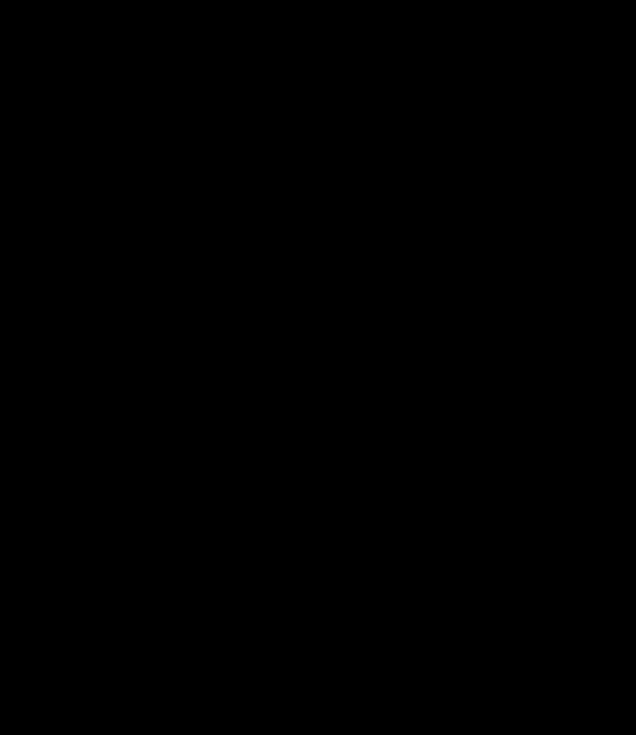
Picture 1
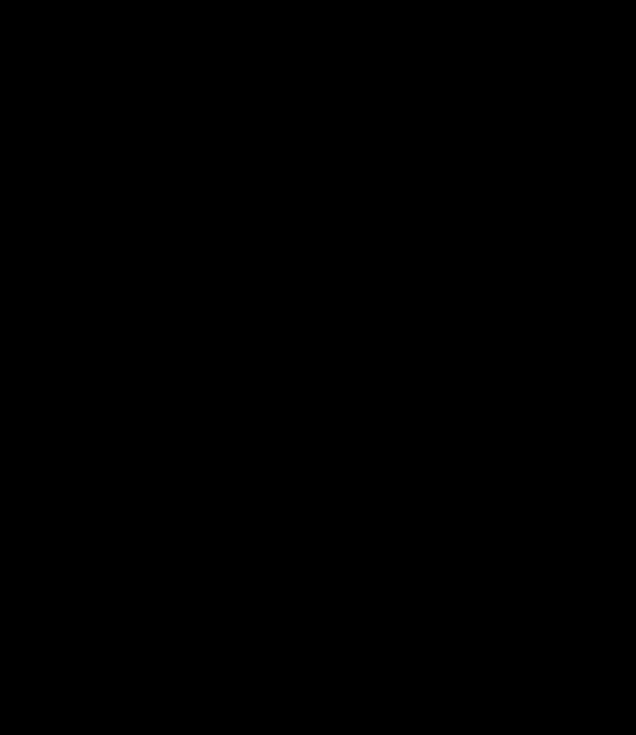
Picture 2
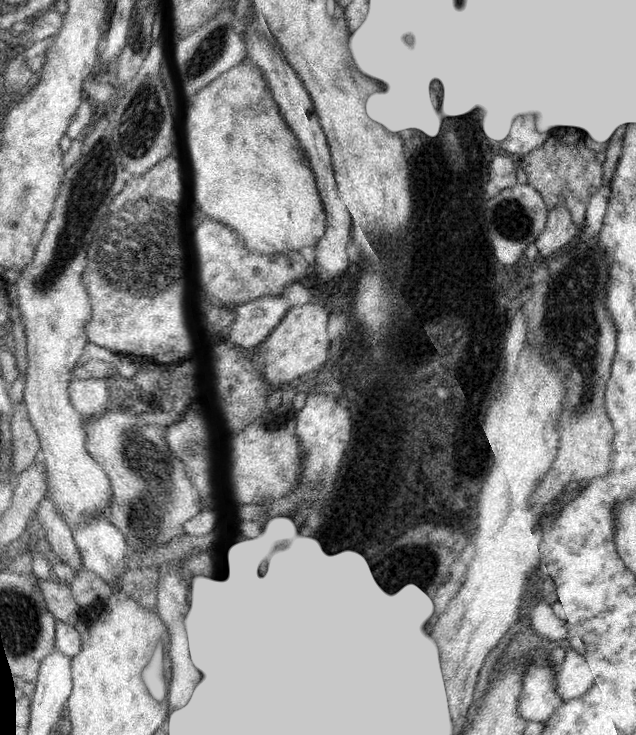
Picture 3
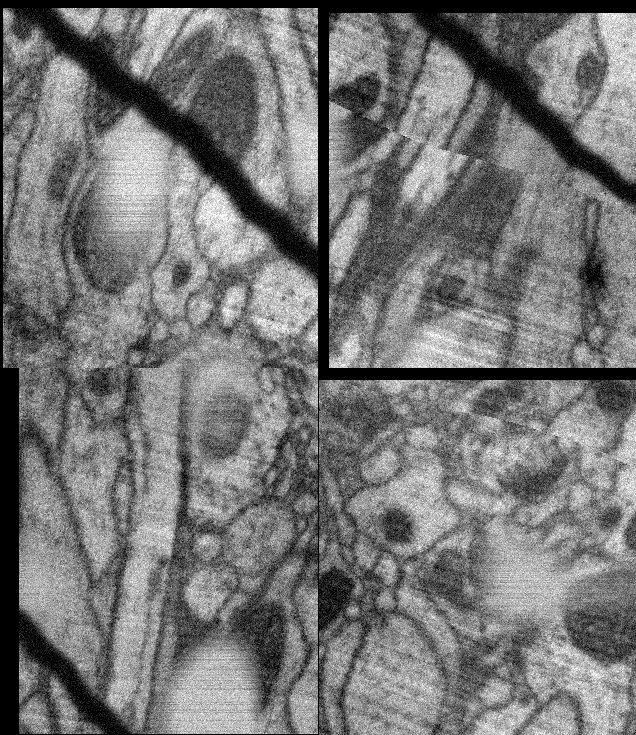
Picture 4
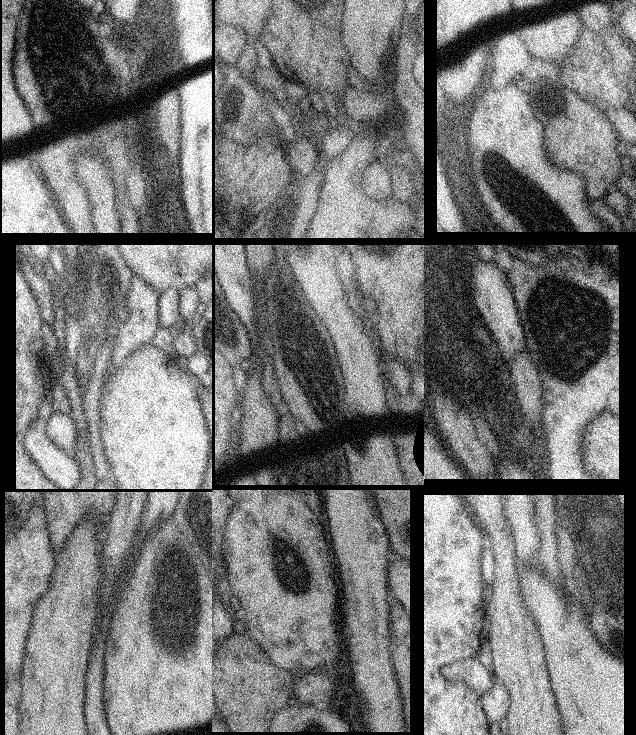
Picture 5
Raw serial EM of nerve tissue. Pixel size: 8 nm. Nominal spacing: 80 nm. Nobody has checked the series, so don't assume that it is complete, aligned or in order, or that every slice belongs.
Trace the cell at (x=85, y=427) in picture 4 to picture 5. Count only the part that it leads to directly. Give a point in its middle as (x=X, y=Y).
(x=17, y=570)

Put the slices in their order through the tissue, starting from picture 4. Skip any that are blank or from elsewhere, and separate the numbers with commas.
4, 5, 3

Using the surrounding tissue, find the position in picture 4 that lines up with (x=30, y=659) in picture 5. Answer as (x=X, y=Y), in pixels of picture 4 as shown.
(x=79, y=544)

